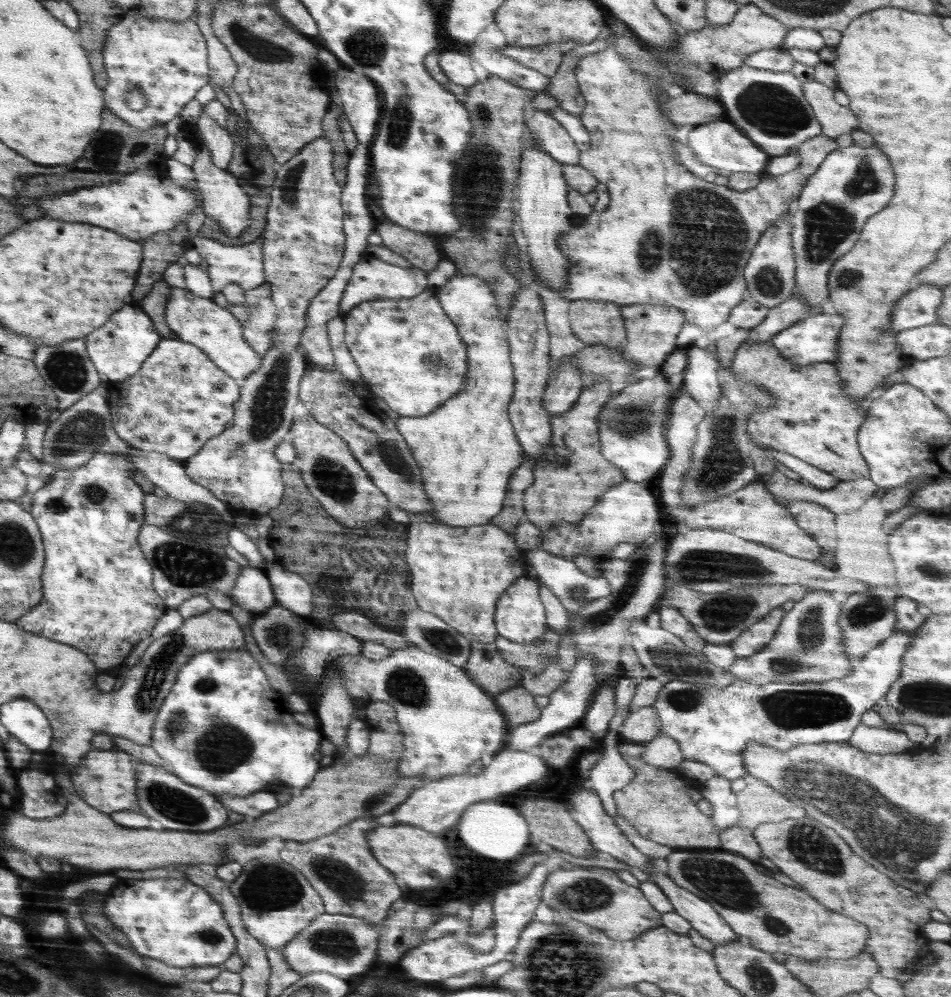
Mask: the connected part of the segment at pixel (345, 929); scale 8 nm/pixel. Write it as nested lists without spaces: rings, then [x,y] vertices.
[[[325,913],[300,931],[281,951],[288,966],[301,977],[320,971],[348,981],[352,976],[364,975],[372,968],[377,945],[378,925],[355,917]]]

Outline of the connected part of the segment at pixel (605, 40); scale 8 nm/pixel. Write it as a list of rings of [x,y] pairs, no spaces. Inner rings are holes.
[[[608,26],[602,29],[598,38],[590,44],[576,45],[574,49],[566,52],[561,61],[561,67],[556,70],[552,78],[552,82],[541,92],[550,94],[558,106],[566,112],[579,115],[585,107],[585,100],[580,94],[578,81],[574,69],[578,62],[586,56],[597,54],[606,50],[609,46],[609,40],[612,38],[613,32]]]

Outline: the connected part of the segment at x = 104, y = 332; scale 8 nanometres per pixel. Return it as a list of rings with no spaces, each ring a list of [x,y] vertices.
[[[135,303],[120,308],[98,330],[85,336],[88,358],[94,364],[102,381],[123,381],[136,374],[142,363],[152,354],[161,336],[154,328],[152,319]]]

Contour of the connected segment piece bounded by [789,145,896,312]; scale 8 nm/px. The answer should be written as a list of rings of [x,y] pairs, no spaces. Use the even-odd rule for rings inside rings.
[[[851,145],[832,150],[818,170],[808,178],[806,186],[802,188],[799,200],[789,210],[792,214],[792,250],[796,260],[796,288],[793,296],[808,304],[810,311],[822,312],[822,304],[829,298],[828,274],[832,264],[844,256],[858,240],[864,223],[880,210],[884,210],[894,197],[894,183],[896,174],[888,158],[878,146],[858,148]]]

